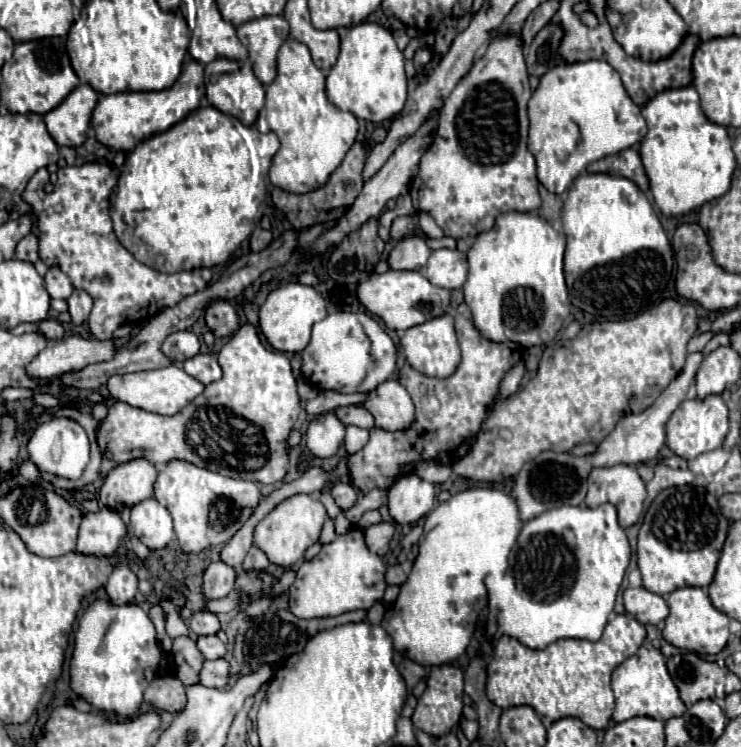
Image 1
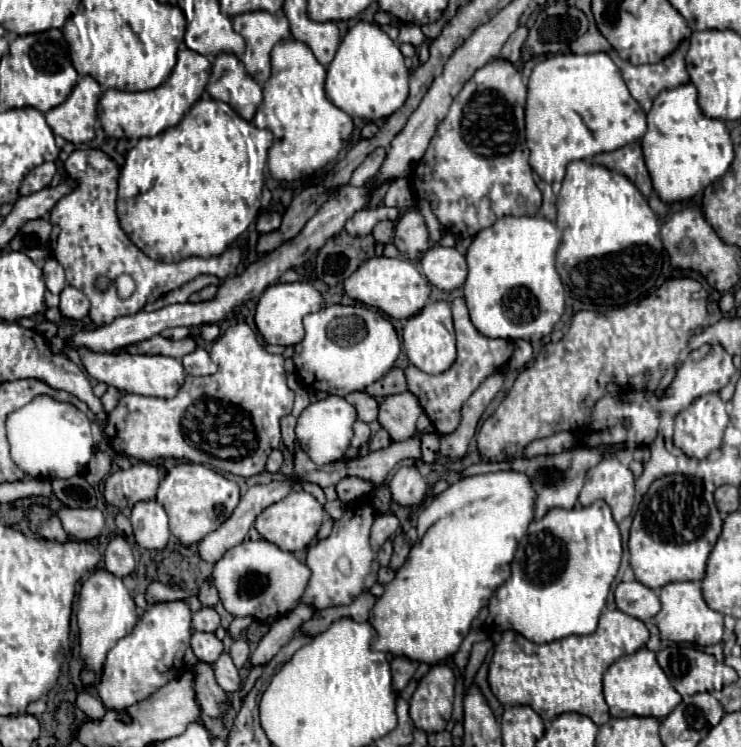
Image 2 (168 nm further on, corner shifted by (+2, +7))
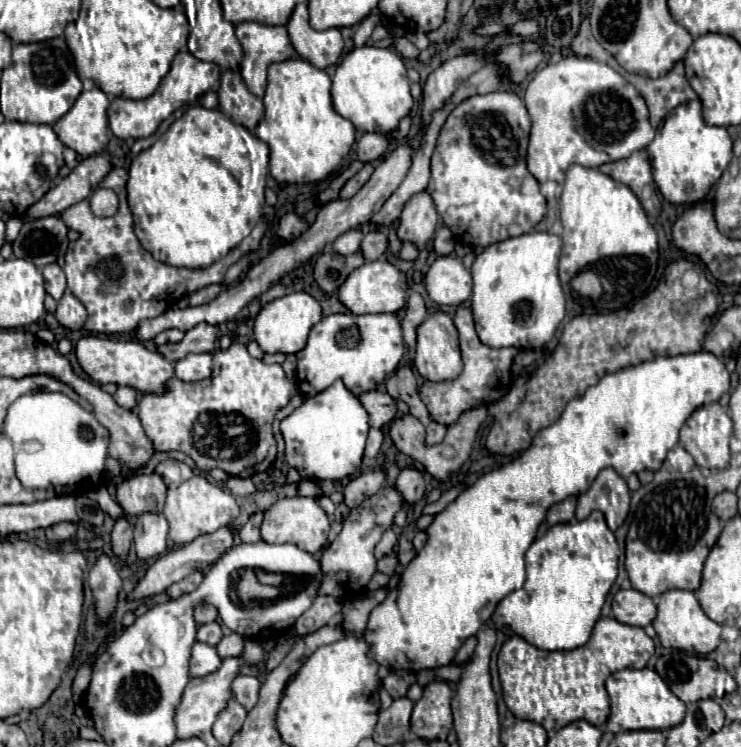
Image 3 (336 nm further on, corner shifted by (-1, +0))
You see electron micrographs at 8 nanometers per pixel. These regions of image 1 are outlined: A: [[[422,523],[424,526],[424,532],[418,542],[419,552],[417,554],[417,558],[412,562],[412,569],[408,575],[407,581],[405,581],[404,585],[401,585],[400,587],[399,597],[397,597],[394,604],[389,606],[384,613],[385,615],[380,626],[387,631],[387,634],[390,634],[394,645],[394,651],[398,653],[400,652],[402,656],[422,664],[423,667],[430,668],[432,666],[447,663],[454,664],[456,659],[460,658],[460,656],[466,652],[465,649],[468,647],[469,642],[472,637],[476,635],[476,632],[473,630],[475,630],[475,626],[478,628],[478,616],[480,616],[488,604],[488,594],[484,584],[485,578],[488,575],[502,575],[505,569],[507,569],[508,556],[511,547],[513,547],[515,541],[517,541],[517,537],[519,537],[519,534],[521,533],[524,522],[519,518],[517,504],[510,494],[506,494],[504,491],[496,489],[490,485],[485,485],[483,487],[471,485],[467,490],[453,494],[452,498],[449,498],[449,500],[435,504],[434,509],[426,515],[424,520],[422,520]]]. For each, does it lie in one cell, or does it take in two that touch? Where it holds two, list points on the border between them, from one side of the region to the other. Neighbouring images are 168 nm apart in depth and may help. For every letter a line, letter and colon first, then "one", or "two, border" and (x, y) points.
A: one

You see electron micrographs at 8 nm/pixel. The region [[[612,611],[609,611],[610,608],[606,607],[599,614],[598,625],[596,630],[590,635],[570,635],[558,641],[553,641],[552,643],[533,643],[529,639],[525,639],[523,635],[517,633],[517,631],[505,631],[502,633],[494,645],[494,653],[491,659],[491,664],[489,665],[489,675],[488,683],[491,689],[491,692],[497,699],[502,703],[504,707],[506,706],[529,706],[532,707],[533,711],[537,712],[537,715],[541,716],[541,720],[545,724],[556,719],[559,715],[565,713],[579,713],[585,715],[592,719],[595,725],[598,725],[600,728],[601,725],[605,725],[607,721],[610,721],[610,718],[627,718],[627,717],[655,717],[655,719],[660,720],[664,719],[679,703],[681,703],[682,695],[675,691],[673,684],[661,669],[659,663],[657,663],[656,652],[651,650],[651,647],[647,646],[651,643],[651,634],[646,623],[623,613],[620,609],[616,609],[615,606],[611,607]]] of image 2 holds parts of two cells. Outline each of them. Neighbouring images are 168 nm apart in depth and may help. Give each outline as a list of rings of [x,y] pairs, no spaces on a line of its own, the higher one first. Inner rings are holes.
[[[615,606],[611,609],[612,611],[609,611],[610,608],[606,607],[602,610],[599,614],[597,628],[590,635],[570,635],[552,643],[539,644],[525,639],[517,631],[510,630],[502,633],[502,636],[495,641],[493,647],[495,652],[489,665],[488,683],[493,695],[504,707],[532,707],[545,724],[565,713],[579,713],[592,719],[599,728],[605,725],[607,721],[610,721],[610,713],[602,689],[604,673],[621,656],[632,655],[651,643],[651,634],[644,621],[623,613]]]
[[[649,646],[614,661],[604,673],[602,689],[610,718],[655,717],[660,720],[669,715],[682,700],[682,695],[675,691],[657,663],[656,652]]]

